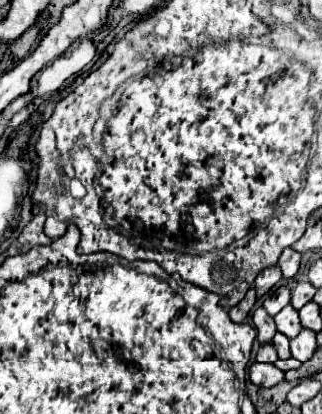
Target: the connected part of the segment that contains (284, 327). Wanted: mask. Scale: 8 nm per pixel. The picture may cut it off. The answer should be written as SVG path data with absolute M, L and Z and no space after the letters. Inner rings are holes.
M292 304L284 306L284 308L274 316L274 320L276 320L278 330L280 330L282 334L286 334L288 338L296 338L296 336L300 334L300 330L302 330L298 310L296 310Z

